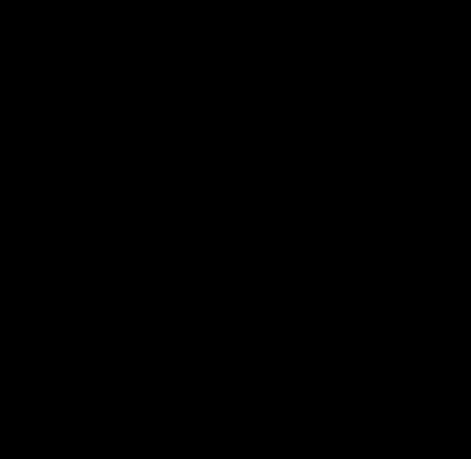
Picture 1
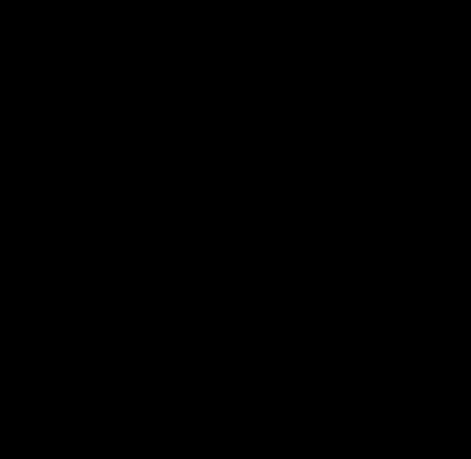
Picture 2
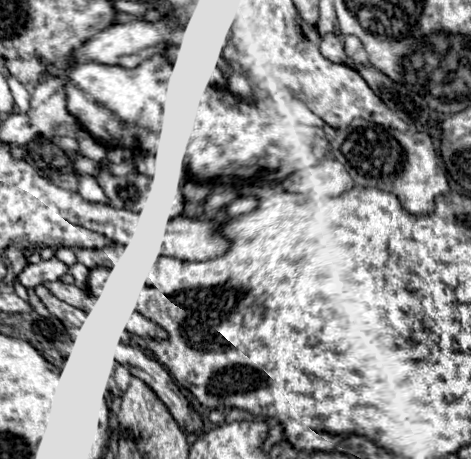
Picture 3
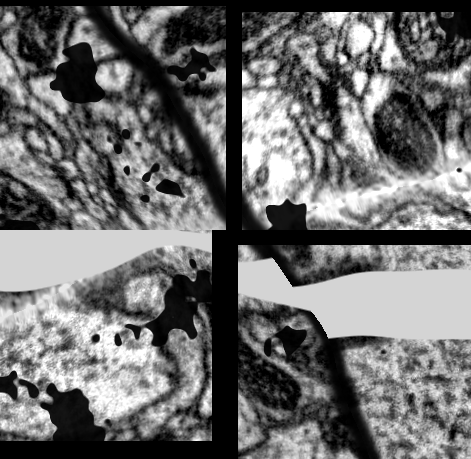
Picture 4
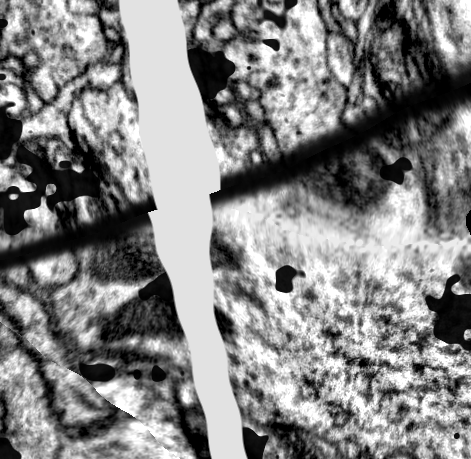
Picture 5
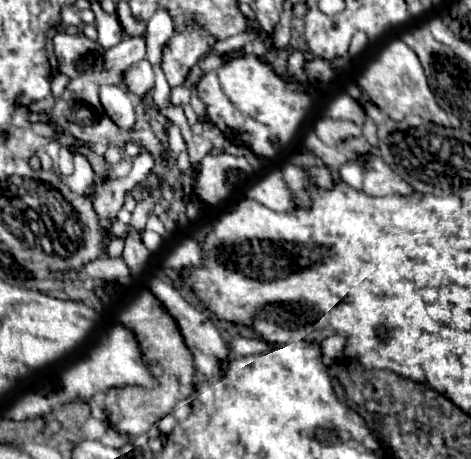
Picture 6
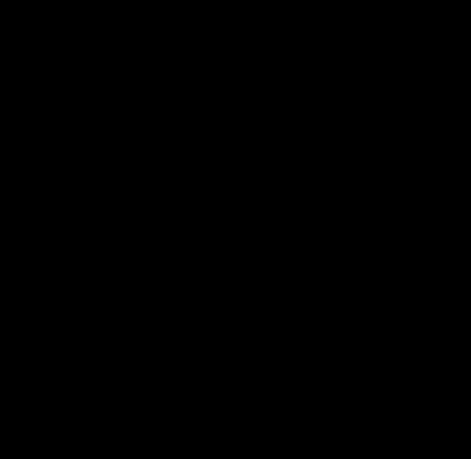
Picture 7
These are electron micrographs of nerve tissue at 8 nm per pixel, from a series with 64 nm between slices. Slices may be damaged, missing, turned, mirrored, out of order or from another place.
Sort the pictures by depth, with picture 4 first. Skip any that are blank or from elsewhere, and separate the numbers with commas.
4, 6, 5, 3

